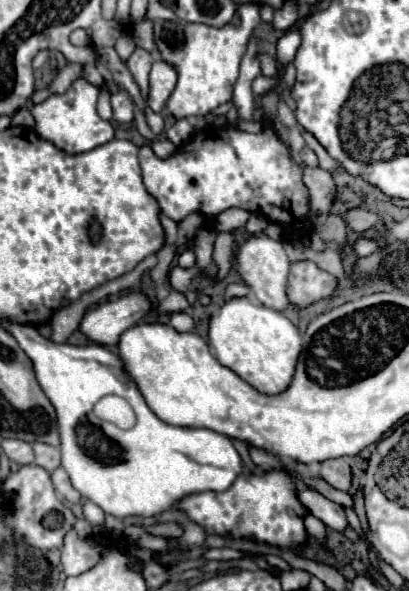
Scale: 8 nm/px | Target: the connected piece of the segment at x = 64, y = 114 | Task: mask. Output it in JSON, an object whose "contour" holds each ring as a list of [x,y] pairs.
{"contour":[[[78,78],[72,82],[72,86],[62,96],[50,96],[48,100],[34,104],[30,108],[34,120],[36,120],[36,132],[42,140],[52,142],[58,150],[66,154],[80,154],[88,152],[96,146],[102,146],[110,140],[114,140],[115,129],[109,121],[98,118],[96,112],[96,100],[98,100],[98,88],[88,84],[86,80]]]}

